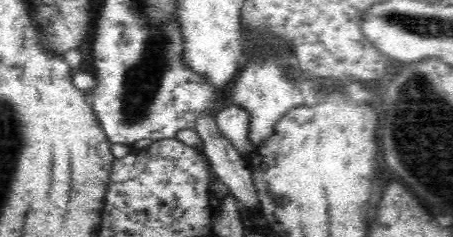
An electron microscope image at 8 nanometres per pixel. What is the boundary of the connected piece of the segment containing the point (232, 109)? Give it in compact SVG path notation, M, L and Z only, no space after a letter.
M234 103L228 105L219 112L216 112L215 122L222 134L232 140L234 148L240 154L248 154L254 152L254 148L250 148L250 144L246 144L246 129L250 129L250 117L242 107L234 106Z

